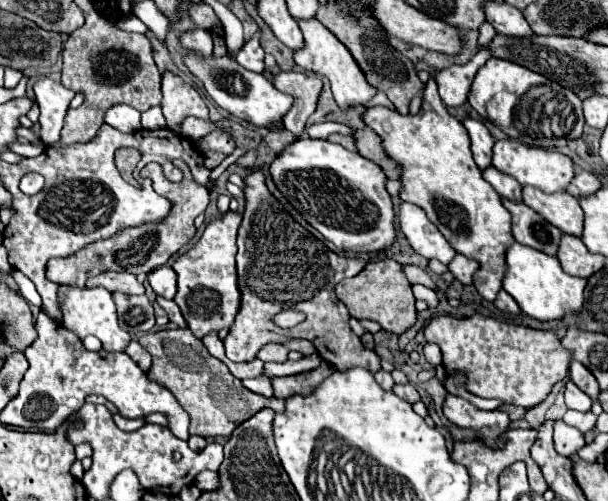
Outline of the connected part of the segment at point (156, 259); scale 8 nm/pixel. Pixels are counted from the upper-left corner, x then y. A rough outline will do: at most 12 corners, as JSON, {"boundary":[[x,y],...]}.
{"boundary":[[161,166],[145,174],[173,202],[169,218],[127,228],[47,264],[47,278],[85,288],[87,278],[151,272],[193,236],[209,192]]}

